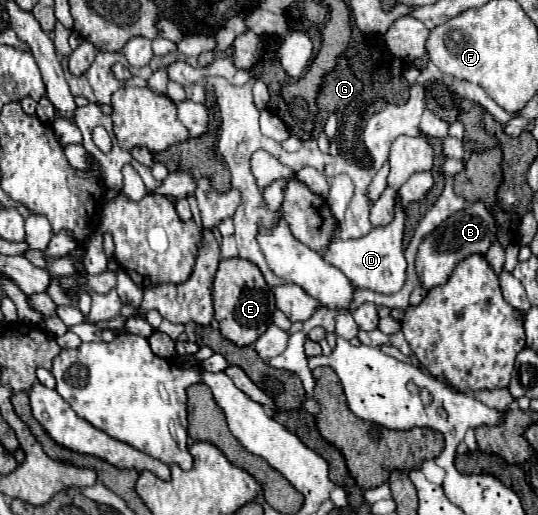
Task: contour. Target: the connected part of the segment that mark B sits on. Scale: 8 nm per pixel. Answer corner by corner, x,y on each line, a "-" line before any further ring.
481,201
469,203
465,209
451,215
433,233
429,233
423,239
423,243
419,245
415,269
417,269
417,275
421,279
421,285
425,289
433,289
433,287
443,285
445,281
449,281
449,277
451,277
453,269
457,267
457,263
461,263
465,257
469,257
473,253
485,255
489,251
489,247
495,239
495,233
497,233
495,219

